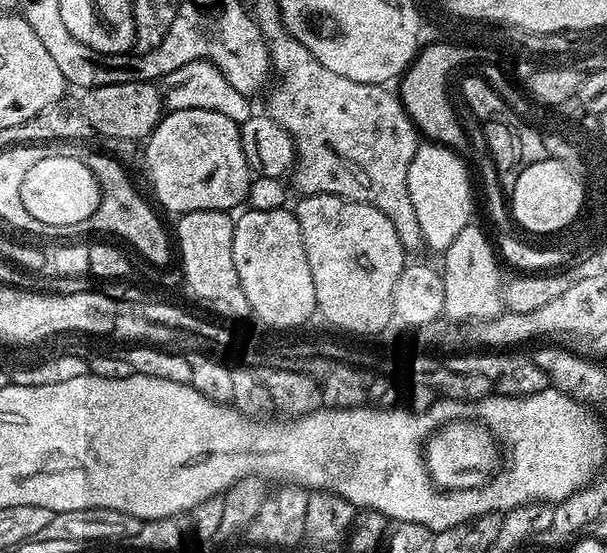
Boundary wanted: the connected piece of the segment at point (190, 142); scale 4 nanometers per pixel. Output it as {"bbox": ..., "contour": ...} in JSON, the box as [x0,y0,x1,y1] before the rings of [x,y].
{"bbox":[144,109,254,213],"contour":[[[182,109],[181,111],[168,111],[157,123],[156,128],[152,130],[148,136],[144,147],[144,163],[148,166],[148,179],[152,182],[152,191],[156,194],[155,202],[165,207],[168,211],[176,211],[175,213],[183,213],[185,211],[223,211],[231,212],[231,207],[236,207],[239,203],[243,204],[248,197],[248,186],[252,184],[254,172],[248,166],[246,161],[246,153],[242,153],[242,141],[240,140],[240,124],[230,121],[230,117],[226,117],[222,113],[214,113],[210,109]]]}

